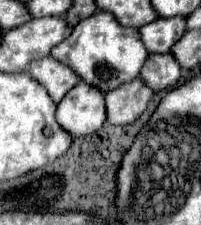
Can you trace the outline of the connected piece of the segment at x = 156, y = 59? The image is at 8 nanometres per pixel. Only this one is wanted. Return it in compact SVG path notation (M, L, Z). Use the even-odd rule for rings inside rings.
M168 52L168 54L150 54L150 58L144 64L140 76L148 82L148 86L152 86L154 92L160 92L160 90L176 86L176 82L182 76L182 68L176 62L172 52Z

